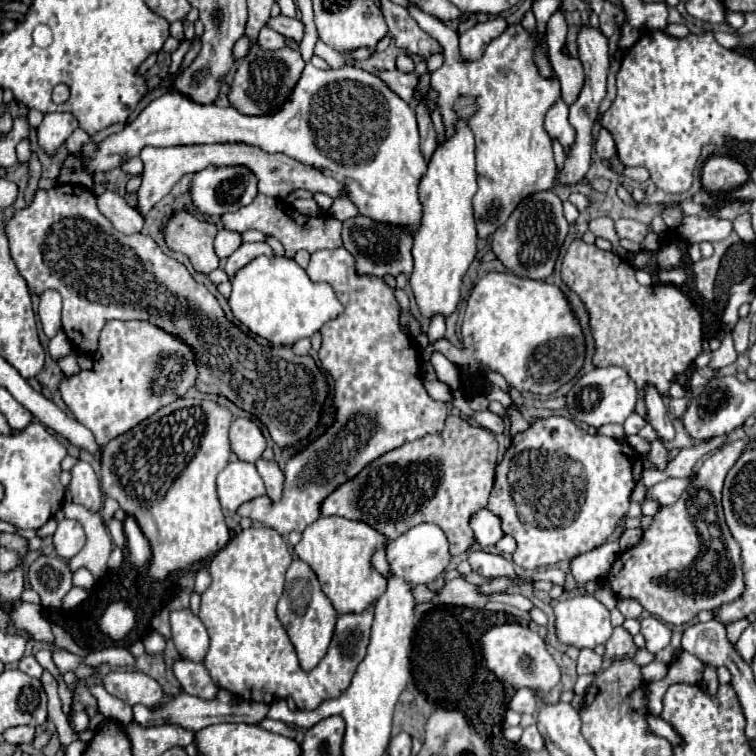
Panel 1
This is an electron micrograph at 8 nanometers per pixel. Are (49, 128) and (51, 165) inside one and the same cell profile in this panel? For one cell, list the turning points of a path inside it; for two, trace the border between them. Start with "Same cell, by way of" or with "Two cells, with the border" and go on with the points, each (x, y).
Two cells, with the border (36, 128), (37, 144), (39, 144), (39, 148), (41, 148), (41, 150), (43, 150), (45, 154), (53, 156), (61, 148), (61, 146), (65, 145)

